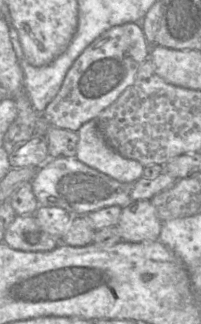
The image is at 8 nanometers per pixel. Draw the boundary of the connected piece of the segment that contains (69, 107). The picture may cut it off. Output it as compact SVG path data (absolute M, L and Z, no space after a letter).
M128 22L105 31L75 59L58 93L40 115L52 126L78 131L134 82L139 67L149 57L150 48L139 23Z

